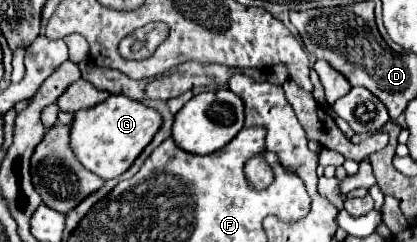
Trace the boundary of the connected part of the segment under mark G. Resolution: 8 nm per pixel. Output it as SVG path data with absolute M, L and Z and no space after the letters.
M108 96L102 104L96 104L90 110L86 108L74 112L74 120L70 124L70 148L78 162L90 172L104 180L118 178L132 166L136 156L152 140L160 128L160 122L160 114L152 108L146 108L142 102L126 96Z

